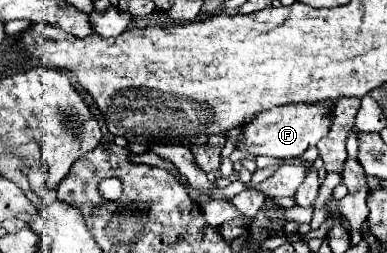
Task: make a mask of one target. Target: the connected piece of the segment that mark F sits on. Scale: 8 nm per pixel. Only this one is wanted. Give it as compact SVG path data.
M332 103L288 105L288 107L270 109L266 113L258 113L252 121L248 121L240 127L240 133L244 139L240 143L236 143L236 147L254 157L258 157L258 155L268 155L268 157L276 157L276 159L298 157L308 147L316 145L328 133L330 107L332 107Z

